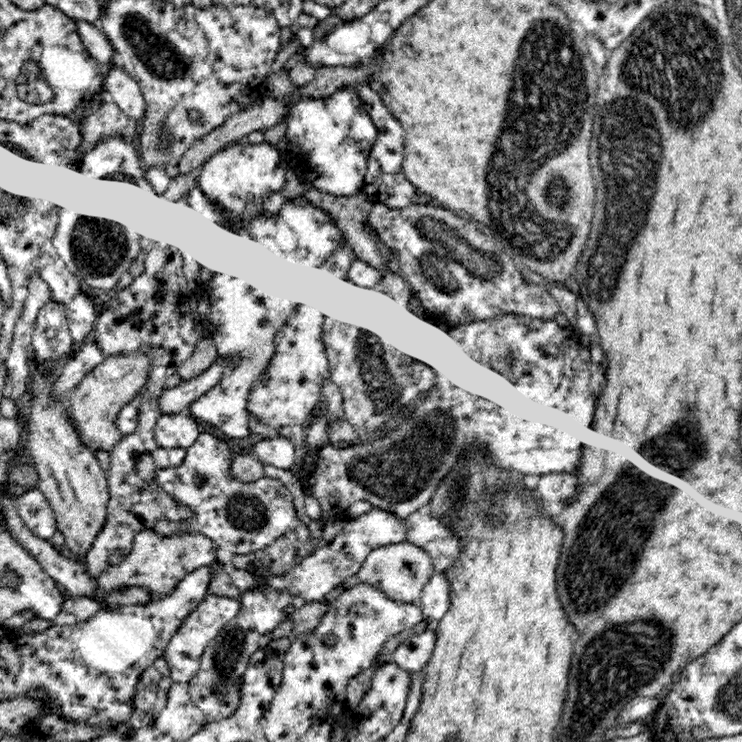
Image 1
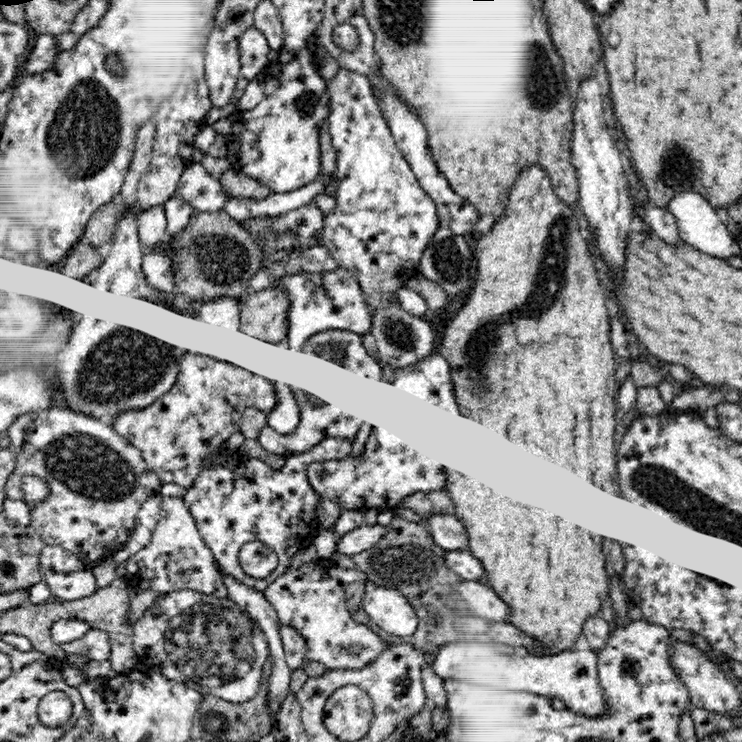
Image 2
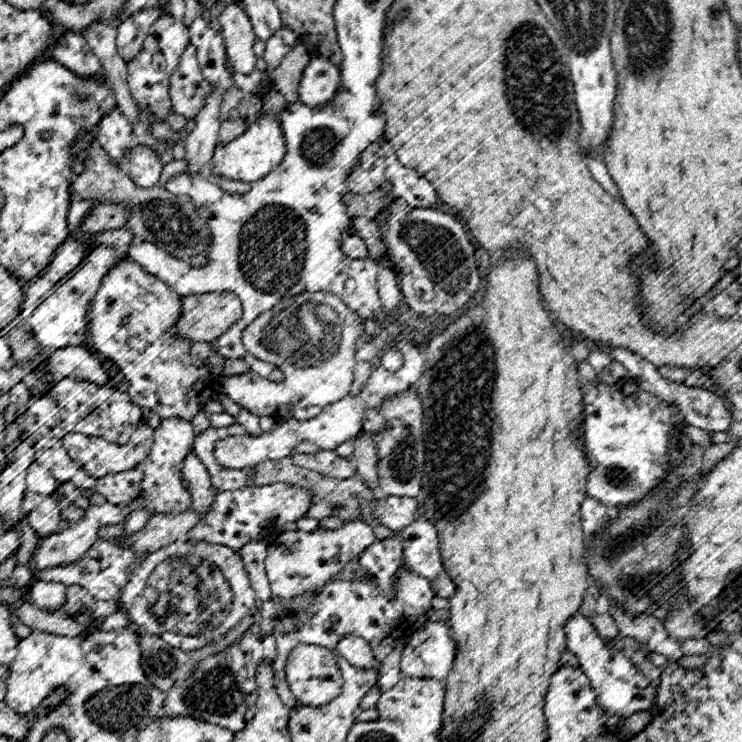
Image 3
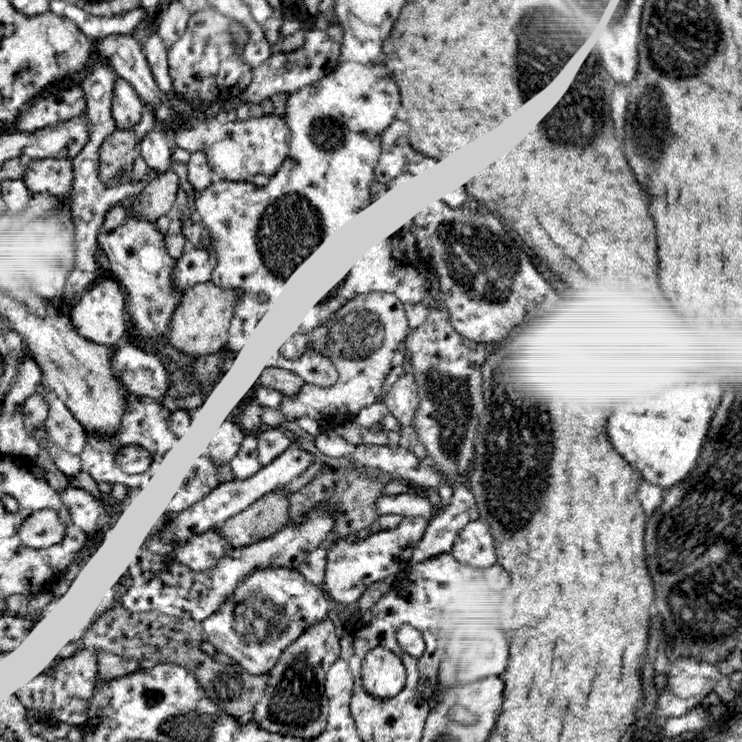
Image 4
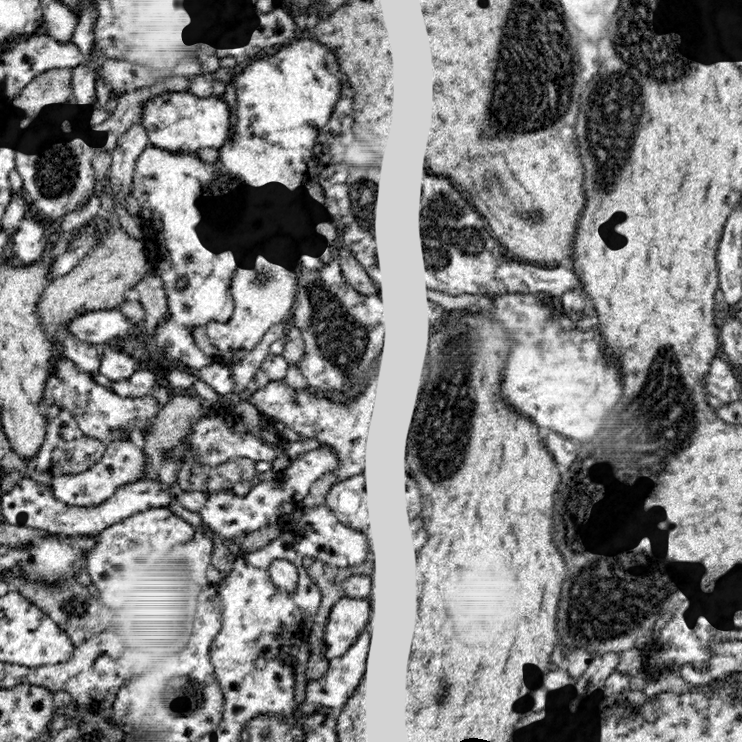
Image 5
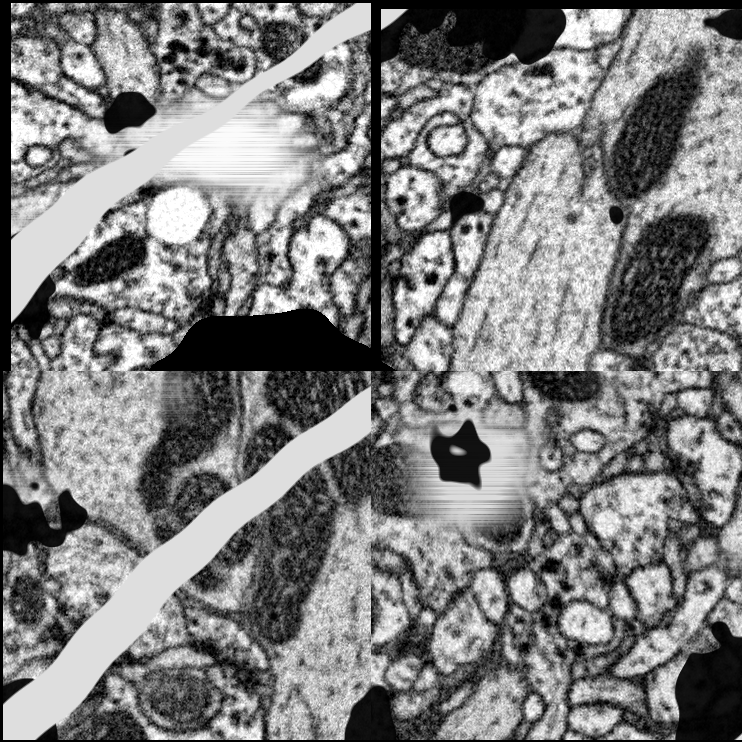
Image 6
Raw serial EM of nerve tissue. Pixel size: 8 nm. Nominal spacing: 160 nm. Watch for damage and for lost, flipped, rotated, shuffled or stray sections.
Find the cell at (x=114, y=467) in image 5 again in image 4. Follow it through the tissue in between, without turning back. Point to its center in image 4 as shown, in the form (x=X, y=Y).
(x=203, y=552)

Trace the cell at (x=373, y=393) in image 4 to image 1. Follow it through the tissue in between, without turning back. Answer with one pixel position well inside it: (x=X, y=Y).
(x=289, y=396)

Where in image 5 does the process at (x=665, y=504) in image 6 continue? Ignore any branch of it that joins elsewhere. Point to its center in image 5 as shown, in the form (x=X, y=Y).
(x=177, y=123)

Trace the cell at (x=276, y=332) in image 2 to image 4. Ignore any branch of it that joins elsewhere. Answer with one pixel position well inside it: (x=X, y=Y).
(x=200, y=326)

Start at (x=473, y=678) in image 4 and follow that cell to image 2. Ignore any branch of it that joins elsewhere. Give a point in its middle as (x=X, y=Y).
(x=574, y=677)

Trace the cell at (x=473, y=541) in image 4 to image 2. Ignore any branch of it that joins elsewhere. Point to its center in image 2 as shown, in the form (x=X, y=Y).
(x=485, y=603)

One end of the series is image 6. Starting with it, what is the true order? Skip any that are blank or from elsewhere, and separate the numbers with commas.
6, 1, 5, 4, 3, 2

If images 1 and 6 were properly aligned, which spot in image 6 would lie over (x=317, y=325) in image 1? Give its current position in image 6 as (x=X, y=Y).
(x=728, y=614)

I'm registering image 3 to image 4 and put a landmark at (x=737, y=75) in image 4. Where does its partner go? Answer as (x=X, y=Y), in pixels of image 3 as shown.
(x=710, y=99)

